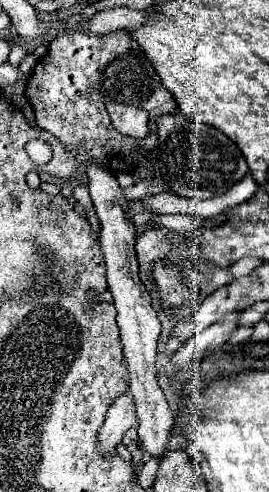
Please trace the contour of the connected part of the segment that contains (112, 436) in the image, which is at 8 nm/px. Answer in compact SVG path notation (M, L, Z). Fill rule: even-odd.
M123 394L115 400L115 404L109 408L106 419L99 432L99 444L105 454L115 454L117 444L121 444L123 434L137 424L135 416L135 402Z

